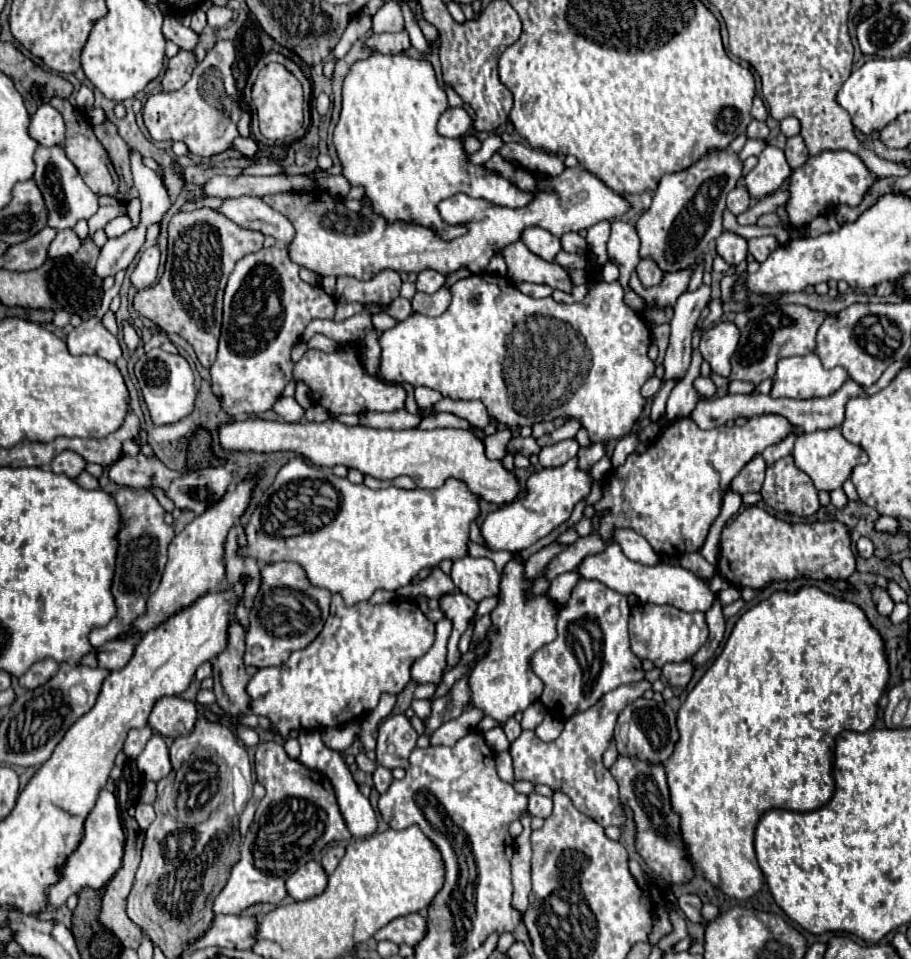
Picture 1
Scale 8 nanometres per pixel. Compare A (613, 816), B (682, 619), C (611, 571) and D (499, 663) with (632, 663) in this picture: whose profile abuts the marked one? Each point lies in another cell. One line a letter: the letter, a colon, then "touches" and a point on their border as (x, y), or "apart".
A: touches (602, 696)
B: touches (629, 638)
C: touches (604, 585)
D: touches (538, 649)

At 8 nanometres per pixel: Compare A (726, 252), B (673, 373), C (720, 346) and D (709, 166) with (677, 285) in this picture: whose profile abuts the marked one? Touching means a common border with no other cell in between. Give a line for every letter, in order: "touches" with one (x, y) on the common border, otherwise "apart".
A: apart
B: touches (678, 297)
C: apart
D: touches (679, 270)

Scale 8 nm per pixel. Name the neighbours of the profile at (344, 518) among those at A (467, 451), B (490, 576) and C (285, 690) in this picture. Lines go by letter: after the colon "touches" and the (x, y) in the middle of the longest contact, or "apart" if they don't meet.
A: touches (457, 478)
B: touches (460, 558)
C: touches (346, 602)

